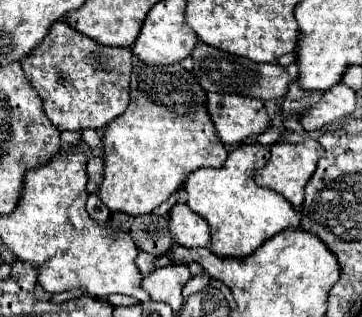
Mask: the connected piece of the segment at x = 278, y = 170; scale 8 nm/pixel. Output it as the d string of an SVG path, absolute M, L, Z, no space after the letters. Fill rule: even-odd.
M308 141L308 143L274 143L270 147L270 159L268 163L256 173L256 183L262 187L272 187L280 195L284 195L294 207L302 205L304 199L304 185L316 171L318 159L324 155L324 149L318 141Z

